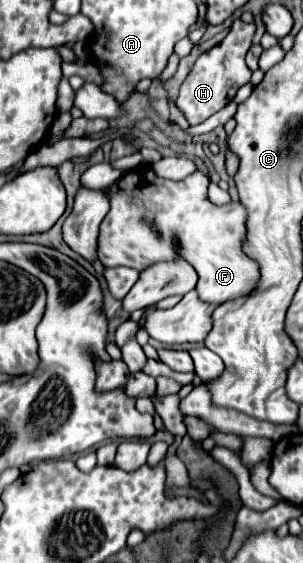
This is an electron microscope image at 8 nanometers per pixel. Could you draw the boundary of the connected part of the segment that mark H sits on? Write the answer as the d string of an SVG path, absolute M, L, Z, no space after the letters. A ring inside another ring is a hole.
M235 19L231 25L229 35L215 45L213 49L205 51L193 65L191 73L181 85L179 97L175 105L185 113L191 125L199 125L217 111L221 111L229 101L233 101L237 89L251 79L251 71L245 65L245 53L253 45L253 35L255 35L255 23L243 23L241 19Z

